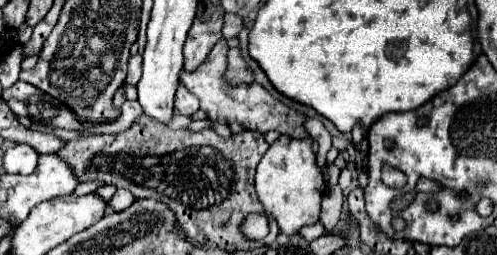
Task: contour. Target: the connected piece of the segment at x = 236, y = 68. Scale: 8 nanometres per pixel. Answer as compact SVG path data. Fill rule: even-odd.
M230 49L228 51L228 69L226 69L226 81L230 85L238 83L254 83L254 73L244 61L240 49Z

